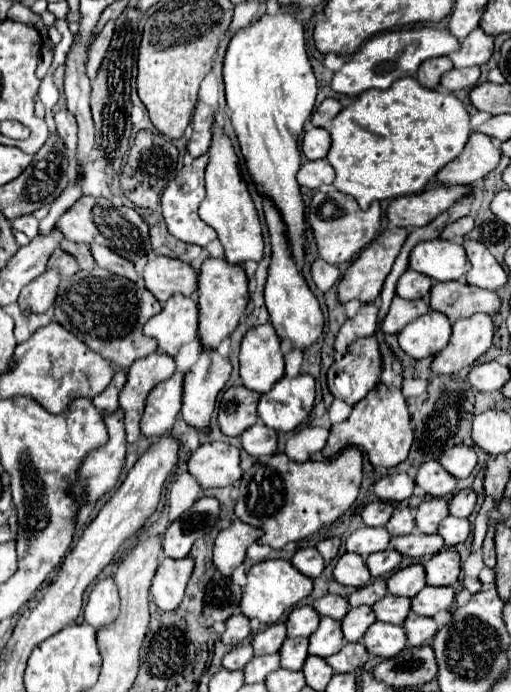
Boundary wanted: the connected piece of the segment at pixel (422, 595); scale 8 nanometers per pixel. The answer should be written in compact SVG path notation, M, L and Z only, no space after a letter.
M425 586L411 600L411 610L417 612L419 616L435 616L441 610L449 610L453 602L455 602L455 588L453 586L445 586L445 588Z

